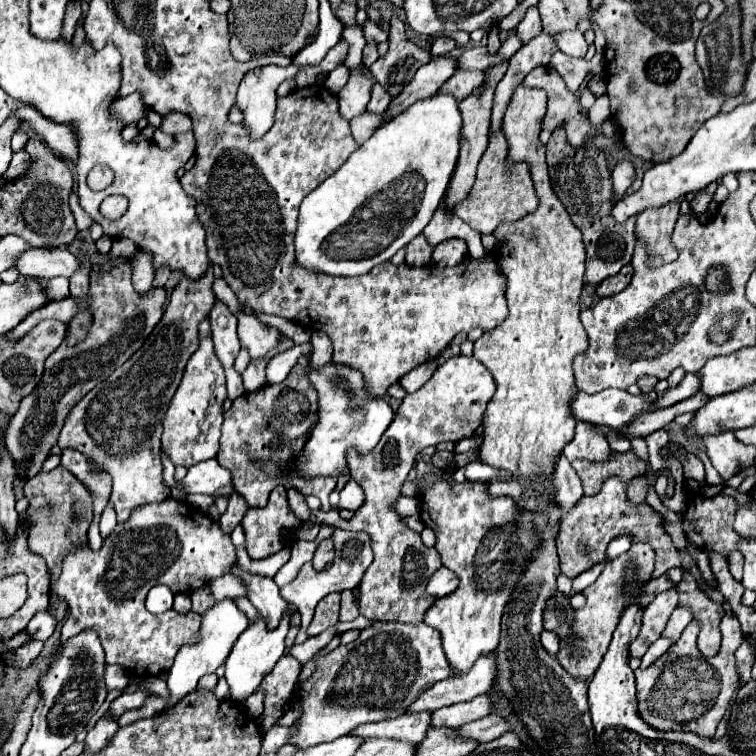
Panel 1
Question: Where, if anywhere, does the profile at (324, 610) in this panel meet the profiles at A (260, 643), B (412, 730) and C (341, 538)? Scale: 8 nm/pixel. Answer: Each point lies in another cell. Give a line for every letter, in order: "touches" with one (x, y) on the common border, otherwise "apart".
A: apart
B: apart
C: touches (317, 604)

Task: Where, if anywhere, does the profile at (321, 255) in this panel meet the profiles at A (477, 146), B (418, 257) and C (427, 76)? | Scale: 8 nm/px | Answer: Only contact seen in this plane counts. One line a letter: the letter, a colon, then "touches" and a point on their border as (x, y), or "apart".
A: touches (458, 150)
B: touches (413, 239)
C: touches (409, 107)

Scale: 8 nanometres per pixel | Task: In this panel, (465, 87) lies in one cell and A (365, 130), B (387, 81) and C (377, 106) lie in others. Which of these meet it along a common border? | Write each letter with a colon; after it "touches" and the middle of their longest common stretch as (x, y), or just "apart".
A: apart
B: apart
C: apart

